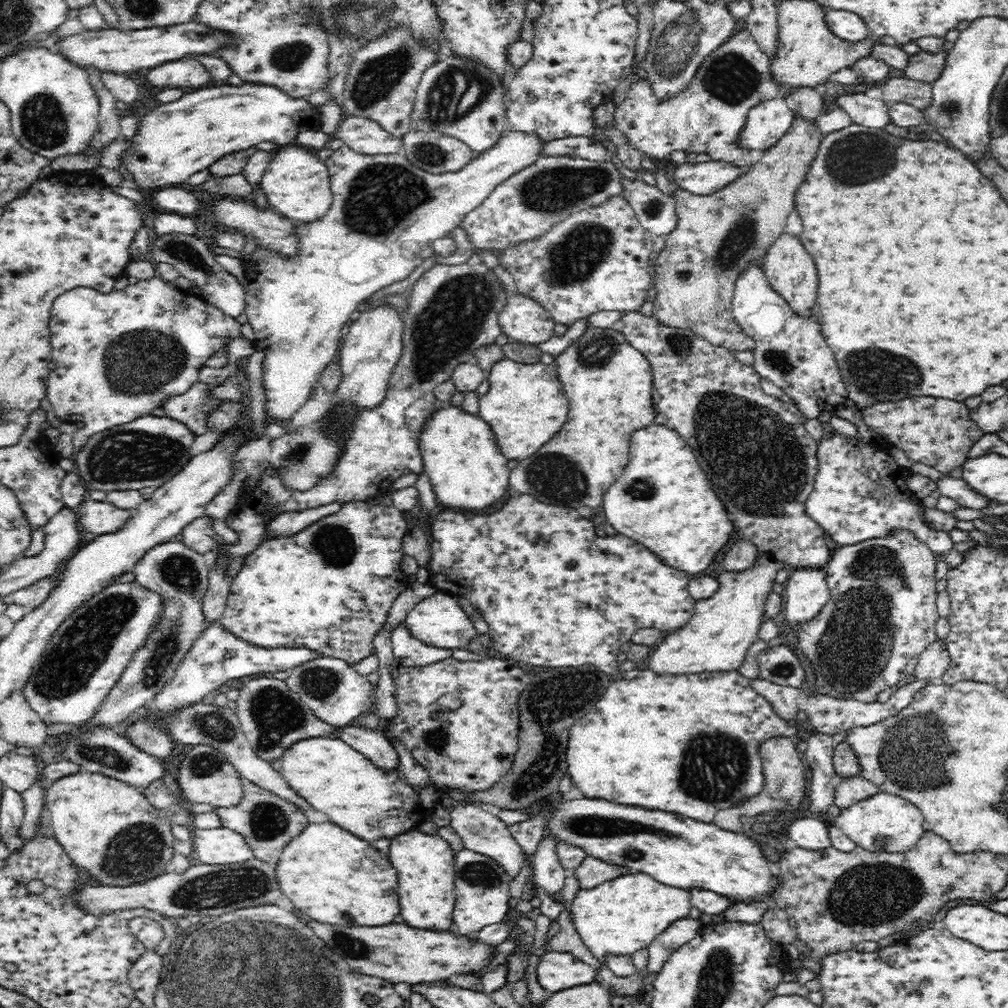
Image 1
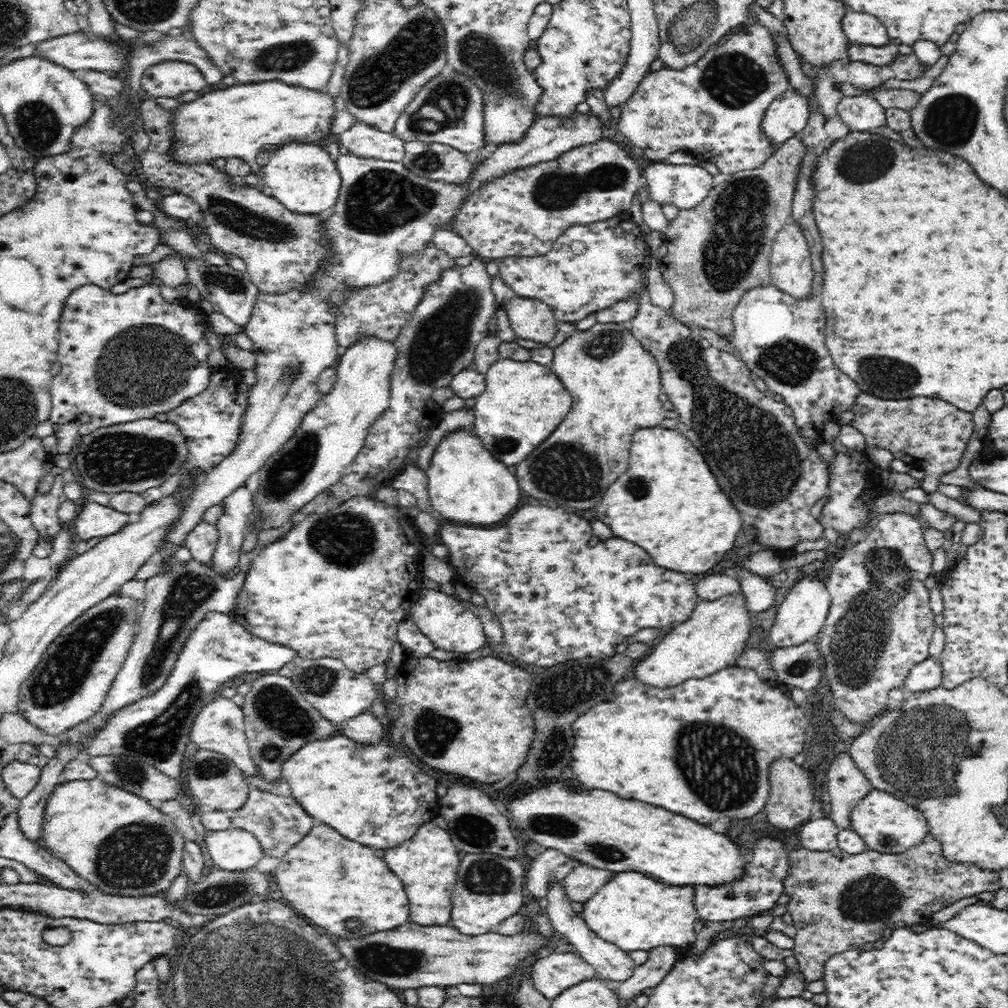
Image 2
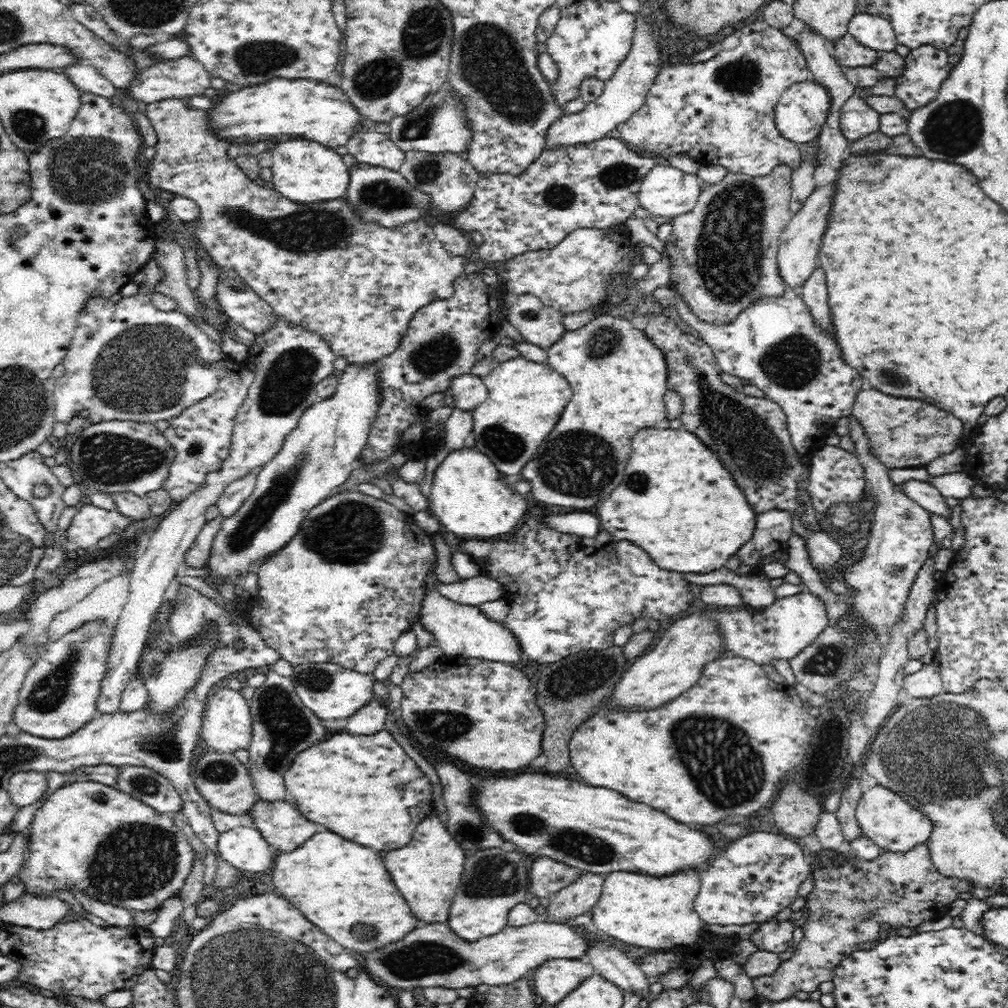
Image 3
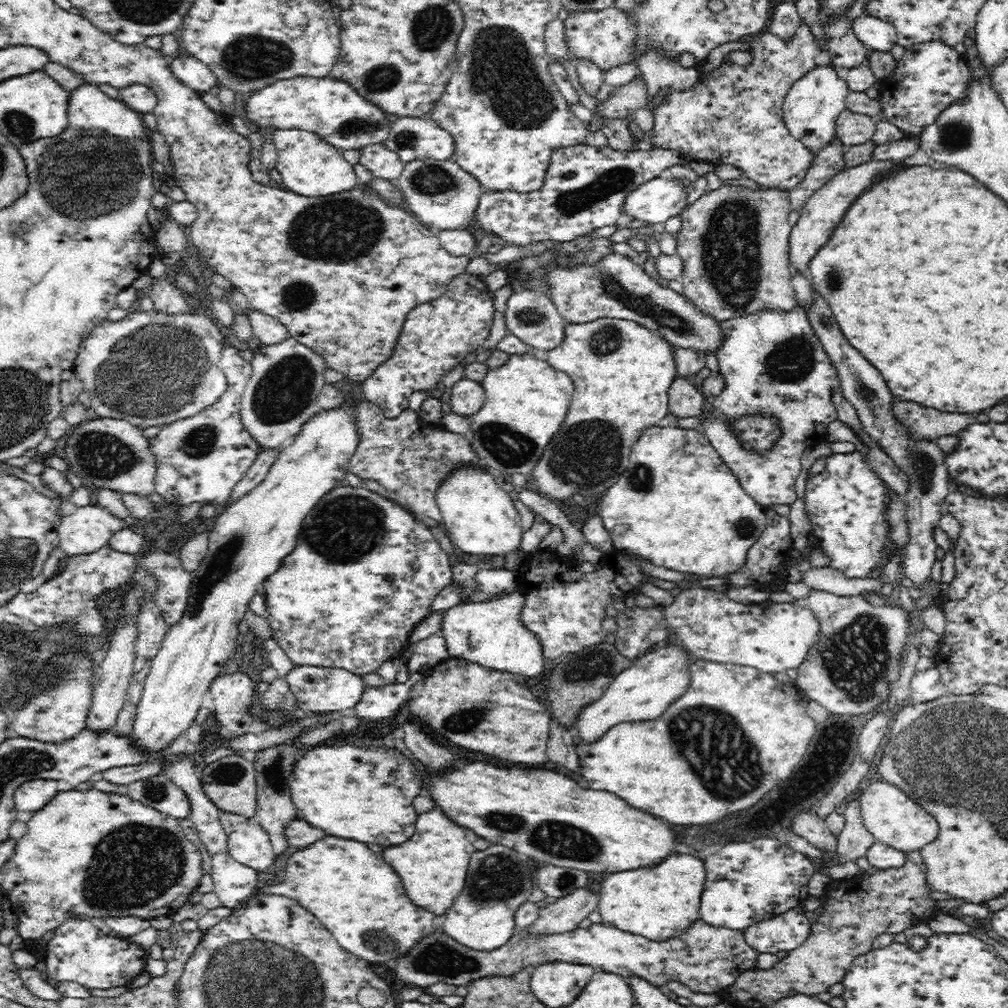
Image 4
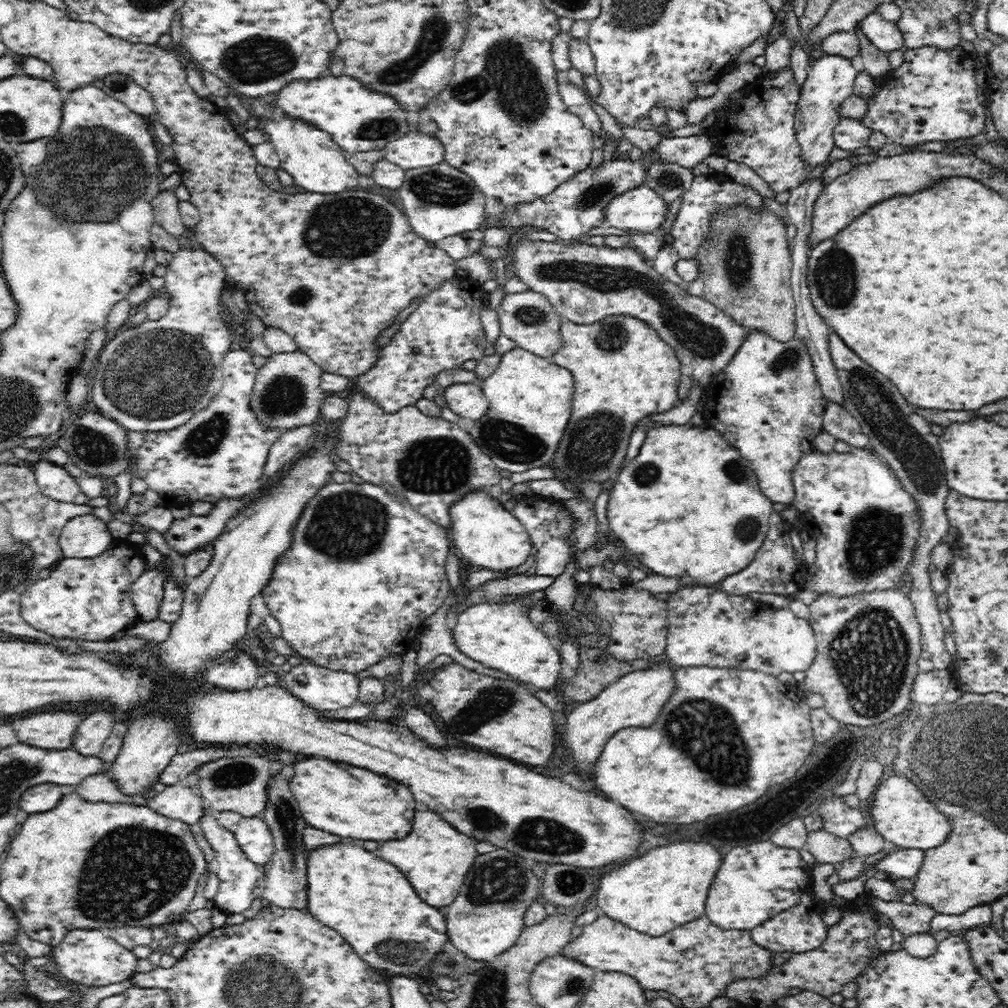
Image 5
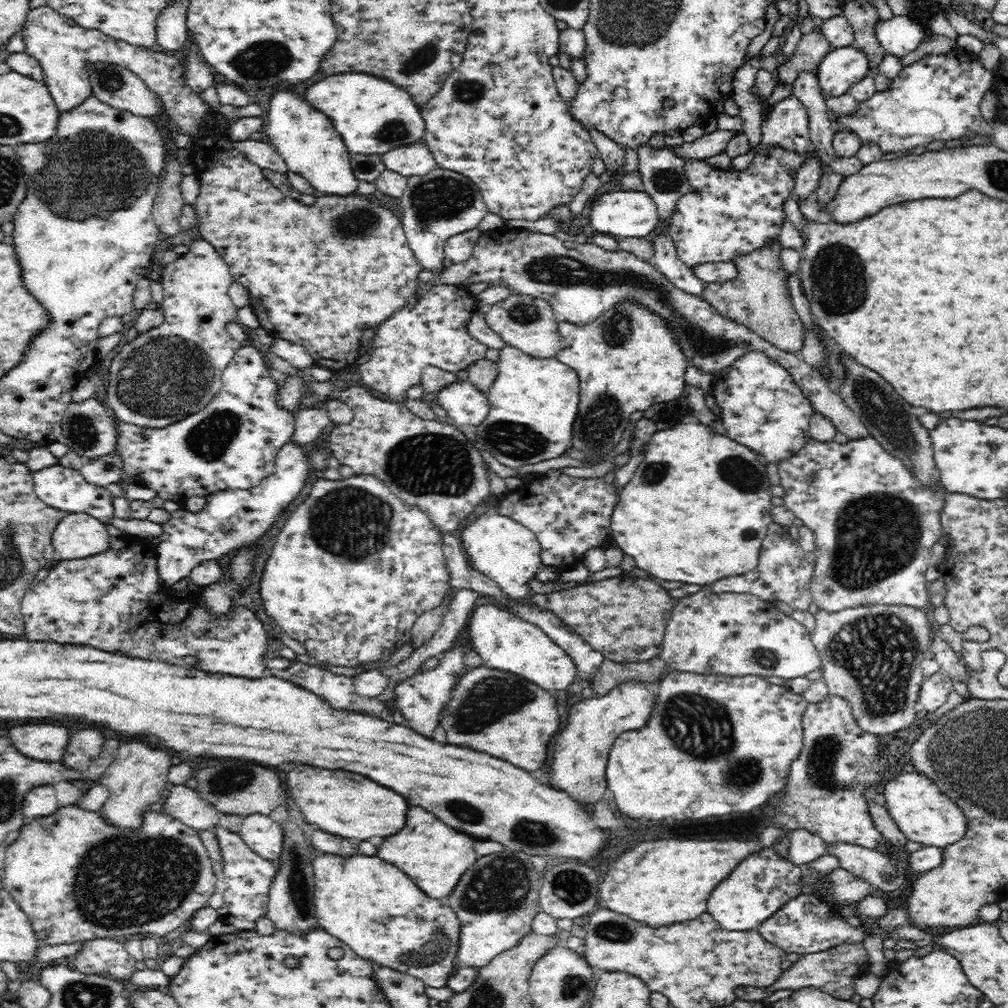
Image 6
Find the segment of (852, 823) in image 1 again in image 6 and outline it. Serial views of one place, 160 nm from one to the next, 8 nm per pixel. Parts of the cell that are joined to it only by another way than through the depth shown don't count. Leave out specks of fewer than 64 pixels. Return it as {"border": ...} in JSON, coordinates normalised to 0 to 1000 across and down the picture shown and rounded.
{"border":[[[905,766],[894,767],[875,780],[873,786],[877,789],[882,812],[885,812],[890,823],[905,835],[935,842],[952,833],[960,821],[952,801],[948,800],[944,793],[938,792],[933,784],[929,784],[929,778],[921,776],[919,770]]]}

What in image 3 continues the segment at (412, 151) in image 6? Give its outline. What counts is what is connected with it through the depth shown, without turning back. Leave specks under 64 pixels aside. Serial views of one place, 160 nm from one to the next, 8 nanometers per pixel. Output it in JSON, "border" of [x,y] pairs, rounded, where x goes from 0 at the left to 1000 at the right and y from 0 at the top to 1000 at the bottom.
{"border":[[[444,80],[440,81],[433,91],[425,93],[418,103],[402,115],[393,115],[388,120],[384,137],[393,143],[401,152],[416,151],[460,151],[463,149],[468,130],[464,127],[464,111],[461,103],[455,101],[452,90],[448,89]]]}

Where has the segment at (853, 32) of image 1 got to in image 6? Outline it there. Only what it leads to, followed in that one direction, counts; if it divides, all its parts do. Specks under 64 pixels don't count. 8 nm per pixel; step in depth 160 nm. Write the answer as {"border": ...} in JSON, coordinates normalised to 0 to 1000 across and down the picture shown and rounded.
{"border":[[[893,15],[887,16],[882,20],[871,20],[869,25],[866,26],[866,30],[874,46],[877,47],[879,54],[895,58],[896,56],[901,56],[903,52],[907,52],[914,43],[917,31],[914,30],[913,26],[914,23],[906,22],[905,17]]]}

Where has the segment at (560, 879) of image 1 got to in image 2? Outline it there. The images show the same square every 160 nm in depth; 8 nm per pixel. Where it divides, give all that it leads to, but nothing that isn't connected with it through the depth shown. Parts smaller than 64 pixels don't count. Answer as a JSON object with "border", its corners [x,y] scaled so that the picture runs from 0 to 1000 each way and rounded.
{"border":[[[558,873],[546,875],[541,887],[544,893],[543,908],[548,919],[571,939],[571,945],[578,949],[583,956],[586,956],[596,970],[619,974],[627,968],[632,956],[621,943],[599,932],[592,931],[591,927],[587,927],[587,924],[583,923],[583,918],[581,918],[579,912],[571,908],[571,905],[565,900],[565,893],[561,886]]]}

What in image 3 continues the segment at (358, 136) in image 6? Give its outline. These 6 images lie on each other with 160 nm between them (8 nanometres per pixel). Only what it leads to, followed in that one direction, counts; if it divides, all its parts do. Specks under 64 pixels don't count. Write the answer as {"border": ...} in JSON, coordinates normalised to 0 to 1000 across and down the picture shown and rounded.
{"border":[[[274,76],[266,81],[256,84],[247,84],[236,90],[230,90],[214,107],[208,111],[212,135],[220,142],[228,141],[258,141],[262,140],[267,144],[279,138],[294,137],[311,140],[320,145],[332,148],[342,145],[351,132],[355,132],[355,124],[363,120],[359,118],[357,111],[351,107],[341,93],[338,86],[328,81],[314,81],[310,78],[292,78]]]}

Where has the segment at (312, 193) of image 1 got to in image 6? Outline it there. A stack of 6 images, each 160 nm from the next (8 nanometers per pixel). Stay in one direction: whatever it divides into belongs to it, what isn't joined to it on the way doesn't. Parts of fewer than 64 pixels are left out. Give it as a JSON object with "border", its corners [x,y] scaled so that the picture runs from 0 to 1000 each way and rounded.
{"border":[[[278,89],[270,94],[264,113],[264,135],[268,145],[282,158],[288,171],[302,176],[315,190],[343,194],[352,192],[356,180],[348,163],[349,153],[341,147],[341,139],[331,130],[330,123],[302,96],[295,97],[290,89]]]}

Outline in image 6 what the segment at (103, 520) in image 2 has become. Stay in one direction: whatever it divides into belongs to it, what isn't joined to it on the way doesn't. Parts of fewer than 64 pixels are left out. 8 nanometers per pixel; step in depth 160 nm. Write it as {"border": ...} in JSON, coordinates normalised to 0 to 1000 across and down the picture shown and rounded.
{"border":[[[67,509],[52,529],[59,556],[80,555],[108,545],[105,521],[83,509]]]}

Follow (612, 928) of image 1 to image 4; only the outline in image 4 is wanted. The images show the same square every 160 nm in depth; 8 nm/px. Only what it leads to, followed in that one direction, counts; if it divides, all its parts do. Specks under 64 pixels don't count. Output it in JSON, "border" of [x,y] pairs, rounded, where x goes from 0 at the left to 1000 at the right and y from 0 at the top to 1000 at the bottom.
{"border":[[[675,847],[675,849],[667,849],[667,853],[659,853],[659,857],[655,857],[655,861],[635,861],[635,865],[631,865],[631,863],[611,865],[611,867],[595,871],[601,871],[601,873],[591,875],[594,886],[592,904],[597,910],[597,915],[616,924],[657,936],[679,927],[681,921],[688,913],[694,911],[692,901],[694,901],[694,887],[698,883],[698,853],[694,853],[690,849]]]}

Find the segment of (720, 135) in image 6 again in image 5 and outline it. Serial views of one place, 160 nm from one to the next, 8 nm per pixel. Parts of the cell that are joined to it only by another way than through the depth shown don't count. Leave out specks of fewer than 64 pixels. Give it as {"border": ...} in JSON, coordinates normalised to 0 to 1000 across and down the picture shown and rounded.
{"border":[[[698,135],[683,137],[657,137],[649,157],[657,157],[666,163],[673,163],[681,168],[688,168],[692,161],[709,153],[708,142]]]}

